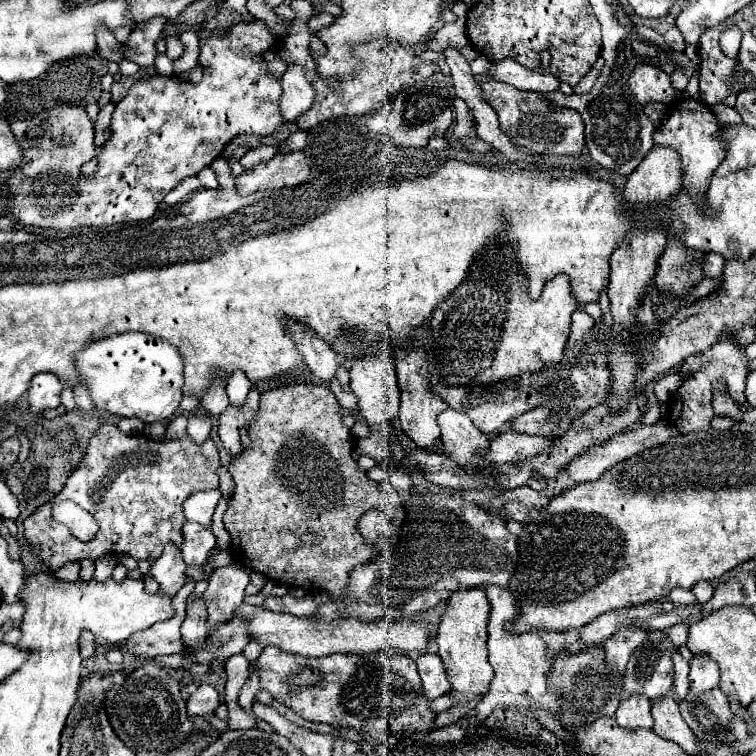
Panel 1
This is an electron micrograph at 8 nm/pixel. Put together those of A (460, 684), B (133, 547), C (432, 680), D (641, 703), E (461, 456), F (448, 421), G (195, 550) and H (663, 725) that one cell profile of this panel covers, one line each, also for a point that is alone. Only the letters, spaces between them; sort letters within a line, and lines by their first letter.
A
B
C
D
E F
G
H

